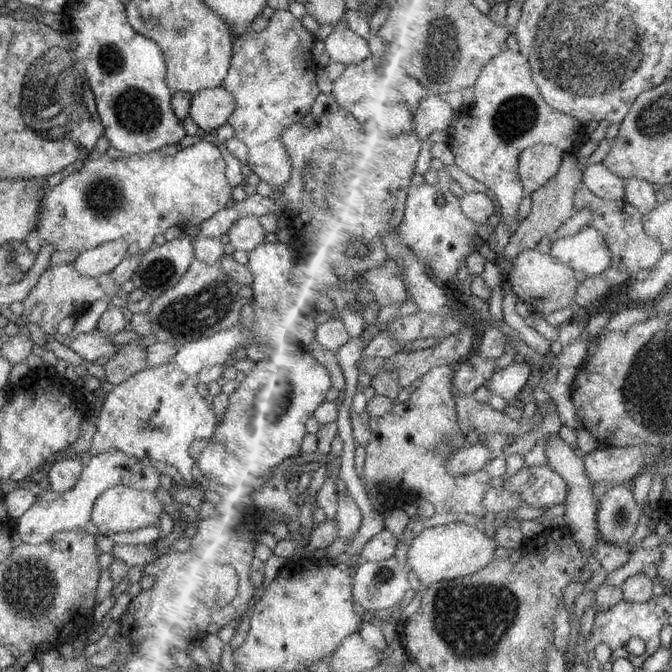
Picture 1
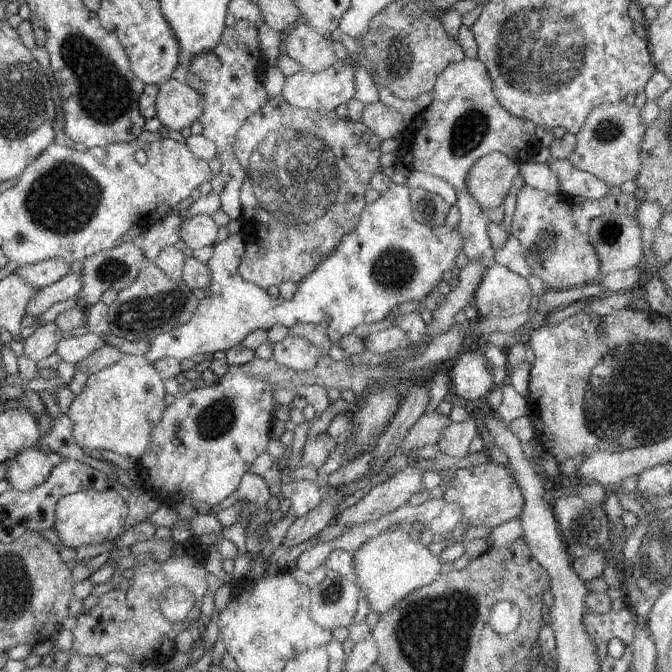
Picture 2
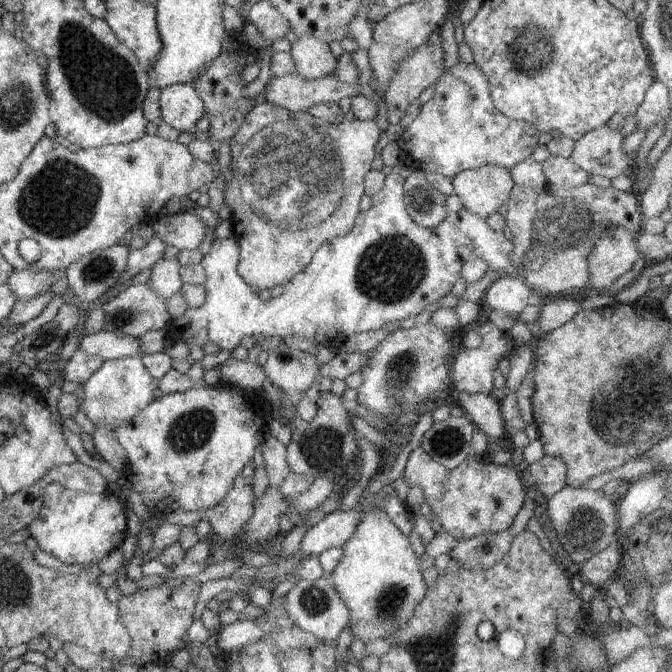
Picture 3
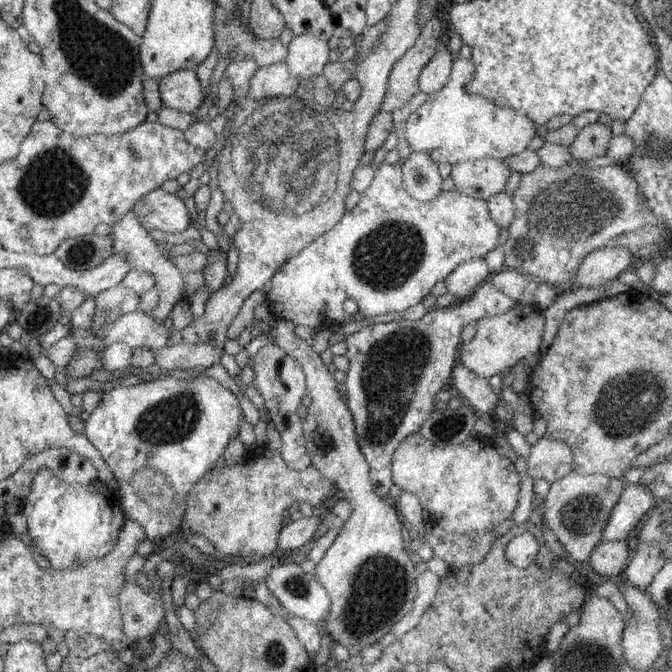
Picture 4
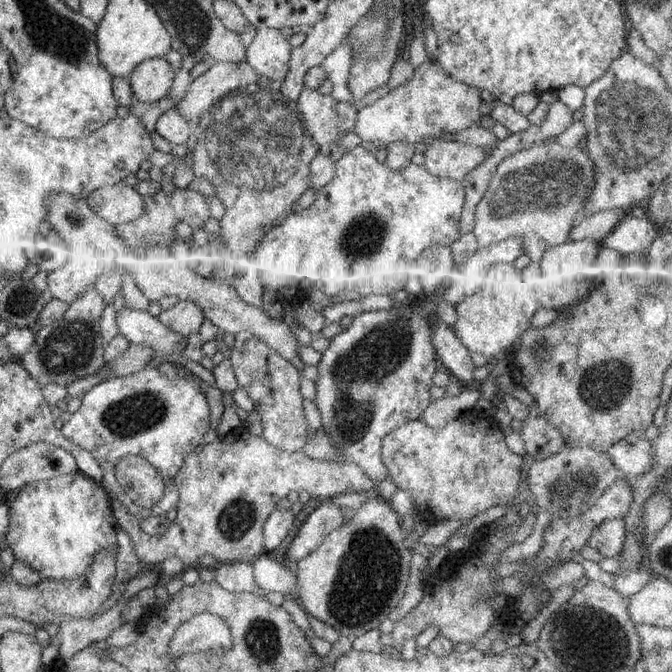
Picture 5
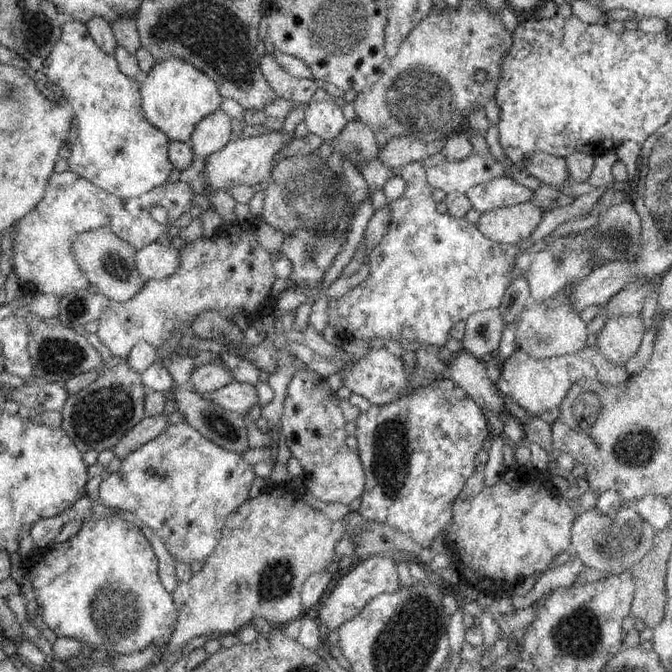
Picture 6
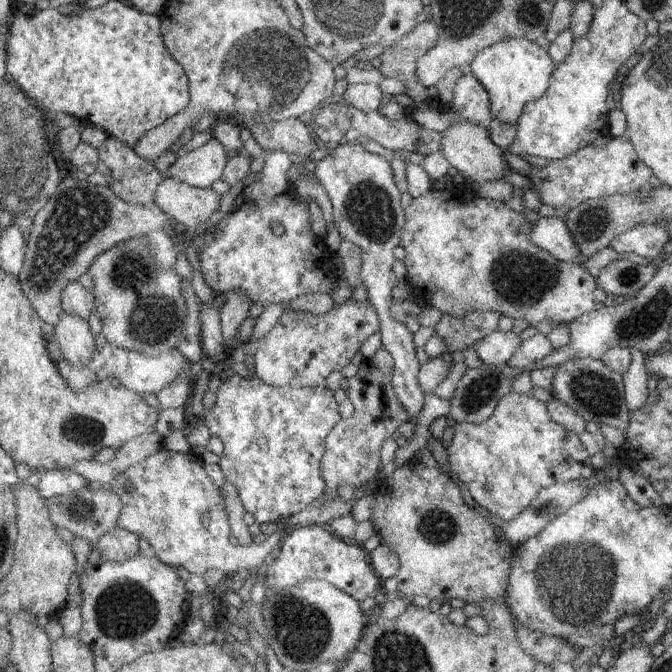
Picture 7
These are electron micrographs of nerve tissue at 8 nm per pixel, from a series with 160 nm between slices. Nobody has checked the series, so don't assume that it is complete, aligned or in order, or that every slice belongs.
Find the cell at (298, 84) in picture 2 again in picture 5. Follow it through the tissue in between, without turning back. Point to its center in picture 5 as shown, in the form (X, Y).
(224, 78)

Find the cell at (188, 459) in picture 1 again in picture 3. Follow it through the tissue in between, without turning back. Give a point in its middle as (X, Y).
(113, 395)

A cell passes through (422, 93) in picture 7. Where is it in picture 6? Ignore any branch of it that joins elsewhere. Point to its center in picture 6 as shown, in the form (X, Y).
(300, 90)

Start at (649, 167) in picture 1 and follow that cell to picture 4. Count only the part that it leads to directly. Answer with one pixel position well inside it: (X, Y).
(591, 143)

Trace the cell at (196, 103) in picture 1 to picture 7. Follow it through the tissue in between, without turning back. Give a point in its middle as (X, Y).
(470, 100)

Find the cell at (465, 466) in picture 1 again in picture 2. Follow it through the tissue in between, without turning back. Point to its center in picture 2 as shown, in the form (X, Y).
(384, 499)

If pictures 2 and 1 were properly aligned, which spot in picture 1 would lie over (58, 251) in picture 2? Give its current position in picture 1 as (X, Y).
(93, 252)

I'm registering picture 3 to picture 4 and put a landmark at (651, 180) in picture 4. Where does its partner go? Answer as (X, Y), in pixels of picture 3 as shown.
(653, 192)

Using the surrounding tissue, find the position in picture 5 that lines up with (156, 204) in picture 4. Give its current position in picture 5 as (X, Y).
(126, 194)

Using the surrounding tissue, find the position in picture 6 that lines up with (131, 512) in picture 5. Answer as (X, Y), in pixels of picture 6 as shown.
(173, 567)

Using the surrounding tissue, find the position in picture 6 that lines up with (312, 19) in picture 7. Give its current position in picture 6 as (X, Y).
(376, 45)

